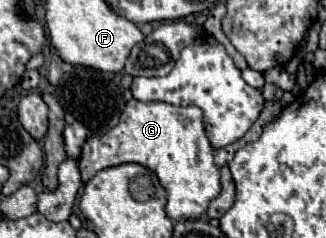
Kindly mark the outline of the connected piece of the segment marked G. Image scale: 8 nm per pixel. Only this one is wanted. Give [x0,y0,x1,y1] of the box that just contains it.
[77,100,221,220]

